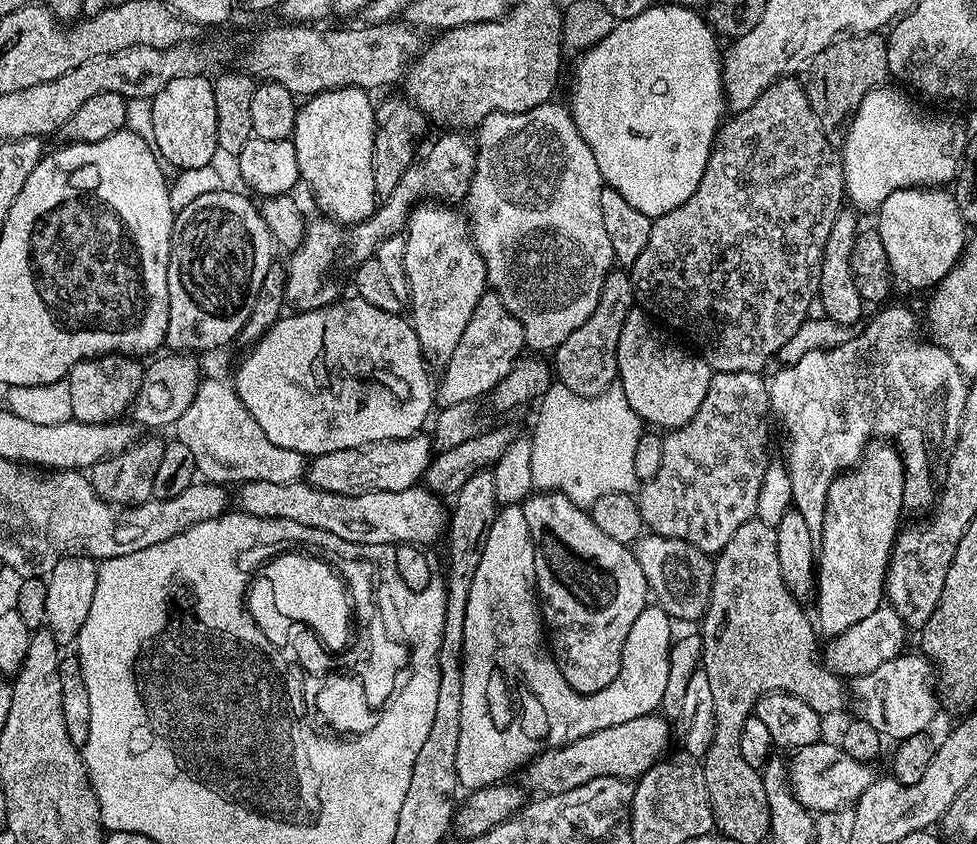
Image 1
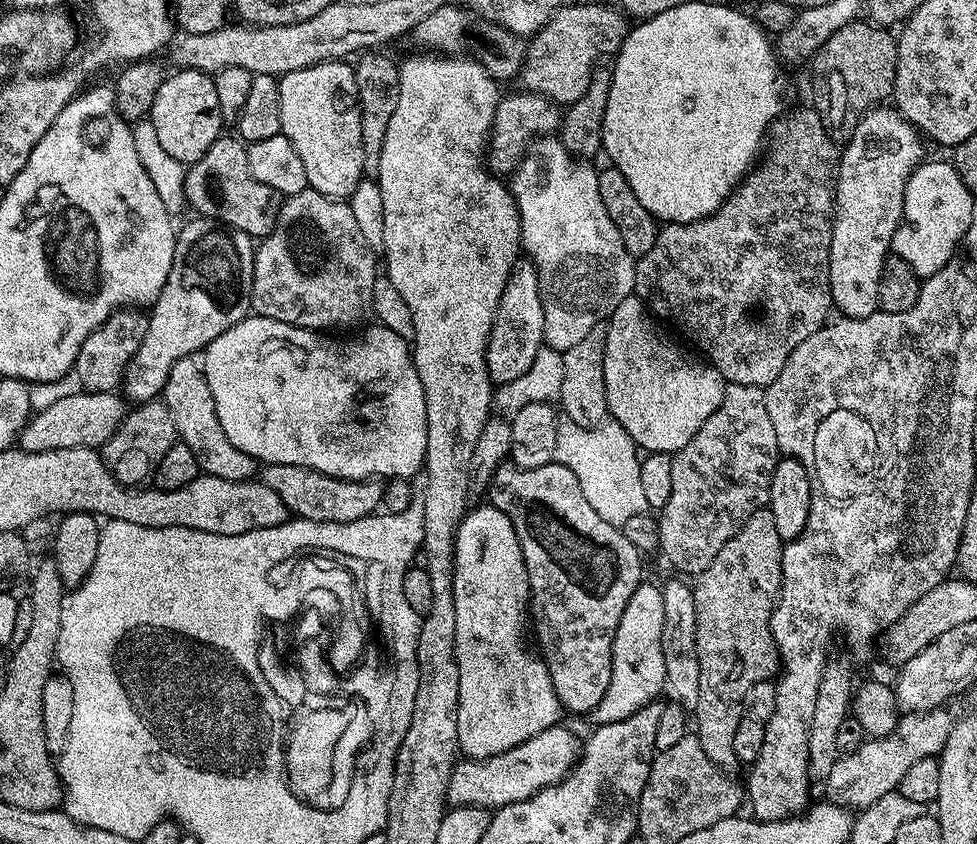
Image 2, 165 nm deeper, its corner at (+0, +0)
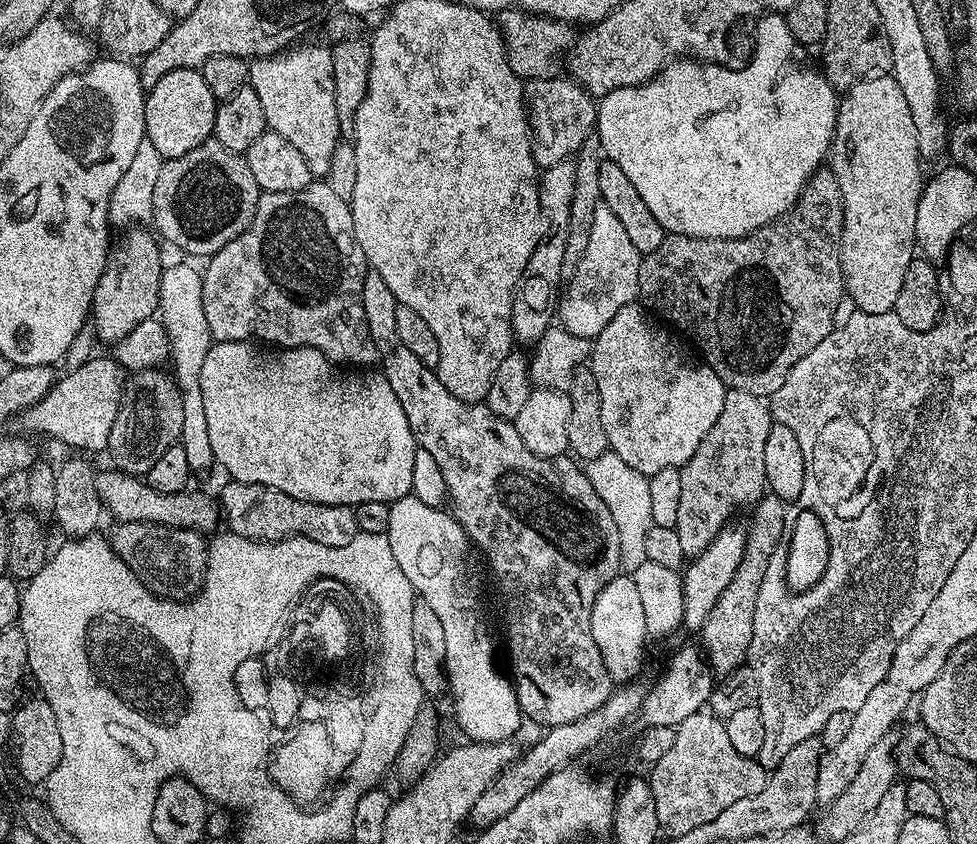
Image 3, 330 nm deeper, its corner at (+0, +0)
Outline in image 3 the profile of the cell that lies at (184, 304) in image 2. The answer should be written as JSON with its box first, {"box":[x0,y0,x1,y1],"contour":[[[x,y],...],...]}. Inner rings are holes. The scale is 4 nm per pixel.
{"box":[19,354,126,453],"contour":[[[96,354],[84,365],[65,371],[63,375],[38,403],[20,413],[19,431],[33,437],[49,436],[60,444],[81,448],[84,452],[103,453],[108,447],[110,426],[114,426],[114,418],[118,418],[118,410],[124,403],[126,369],[111,355]]]}

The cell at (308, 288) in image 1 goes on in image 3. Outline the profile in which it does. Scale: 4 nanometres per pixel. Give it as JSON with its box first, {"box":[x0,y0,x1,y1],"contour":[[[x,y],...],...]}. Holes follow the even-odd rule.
{"box":[202,182,378,366],"contour":[[[313,182],[302,190],[293,192],[261,192],[258,206],[250,226],[238,238],[226,242],[222,250],[207,257],[205,268],[202,268],[202,310],[206,310],[206,326],[210,330],[213,341],[246,340],[263,342],[268,346],[281,348],[313,348],[341,366],[372,366],[378,357],[374,350],[374,338],[370,338],[370,326],[366,326],[366,314],[362,310],[362,282],[364,273],[369,271],[368,260],[362,254],[362,246],[358,246],[358,238],[354,238],[354,218],[349,201],[338,198],[334,190],[330,190],[327,182]]]}

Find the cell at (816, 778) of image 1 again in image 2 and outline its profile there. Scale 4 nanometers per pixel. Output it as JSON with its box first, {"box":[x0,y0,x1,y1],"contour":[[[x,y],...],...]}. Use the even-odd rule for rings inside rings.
{"box":[822,707,954,810],"contour":[[[943,707],[901,715],[891,735],[865,739],[854,754],[837,758],[830,774],[822,781],[822,788],[828,795],[825,796],[827,803],[839,804],[849,810],[863,810],[878,802],[878,798],[897,791],[902,774],[906,774],[914,762],[922,762],[922,758],[931,756],[939,757],[954,723],[954,716],[948,711],[947,707]]]}

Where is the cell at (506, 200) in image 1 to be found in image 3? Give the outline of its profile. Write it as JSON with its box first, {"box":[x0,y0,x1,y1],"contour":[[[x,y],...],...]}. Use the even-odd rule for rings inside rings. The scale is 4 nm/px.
{"box":[558,202,641,341],"contour":[[[603,202],[594,206],[593,226],[585,254],[578,262],[573,276],[563,285],[558,300],[559,327],[589,341],[606,330],[606,322],[610,322],[610,318],[614,318],[622,306],[633,303],[640,295],[638,270],[641,259],[640,252],[634,250],[622,222],[618,222],[618,217],[610,211],[610,206]]]}

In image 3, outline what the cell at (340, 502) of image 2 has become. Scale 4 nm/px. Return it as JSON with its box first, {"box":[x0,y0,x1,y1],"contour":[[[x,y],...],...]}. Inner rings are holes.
{"box":[218,479,361,548],"contour":[[[229,479],[227,483],[220,496],[218,495],[218,503],[227,531],[233,532],[236,536],[265,542],[301,536],[310,538],[322,546],[337,548],[354,542],[354,538],[361,531],[358,518],[355,517],[355,507],[346,504],[306,502],[302,498],[290,498],[290,494],[282,494],[282,490],[274,490],[261,484],[238,482],[233,479]]]}

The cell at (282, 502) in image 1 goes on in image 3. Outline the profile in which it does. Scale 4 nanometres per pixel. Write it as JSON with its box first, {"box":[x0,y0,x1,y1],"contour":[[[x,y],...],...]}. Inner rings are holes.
{"box":[96,470,222,534],"contour":[[[111,470],[100,472],[96,477],[96,489],[100,495],[100,503],[113,516],[113,521],[150,522],[158,526],[174,526],[175,528],[189,528],[201,534],[215,533],[216,527],[221,527],[222,513],[220,505],[204,492],[185,490],[178,494],[158,494],[141,477],[129,476],[126,472]]]}

